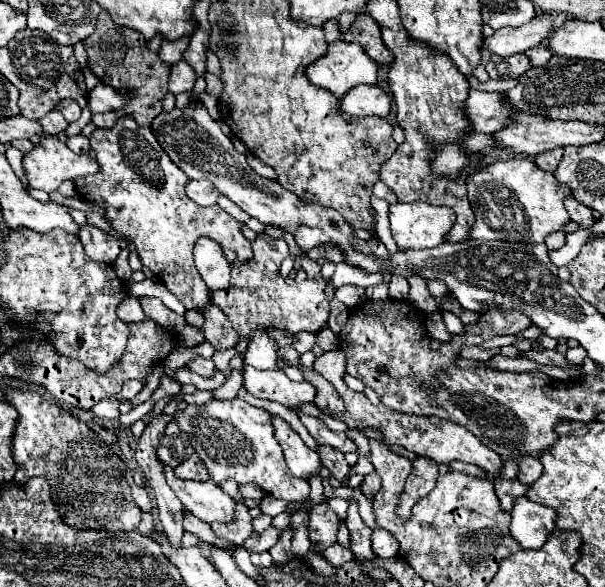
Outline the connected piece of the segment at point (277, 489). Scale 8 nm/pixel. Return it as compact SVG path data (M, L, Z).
M241 398L233 400L209 400L207 404L187 404L185 410L175 414L175 422L183 432L189 434L193 450L201 456L215 484L225 480L235 480L237 484L253 482L261 486L267 494L289 502L287 510L295 512L291 524L295 526L291 552L303 558L311 550L311 540L307 536L307 512L311 504L303 504L309 498L309 482L289 474L283 458L283 450L273 436L271 414L263 408L251 406Z

